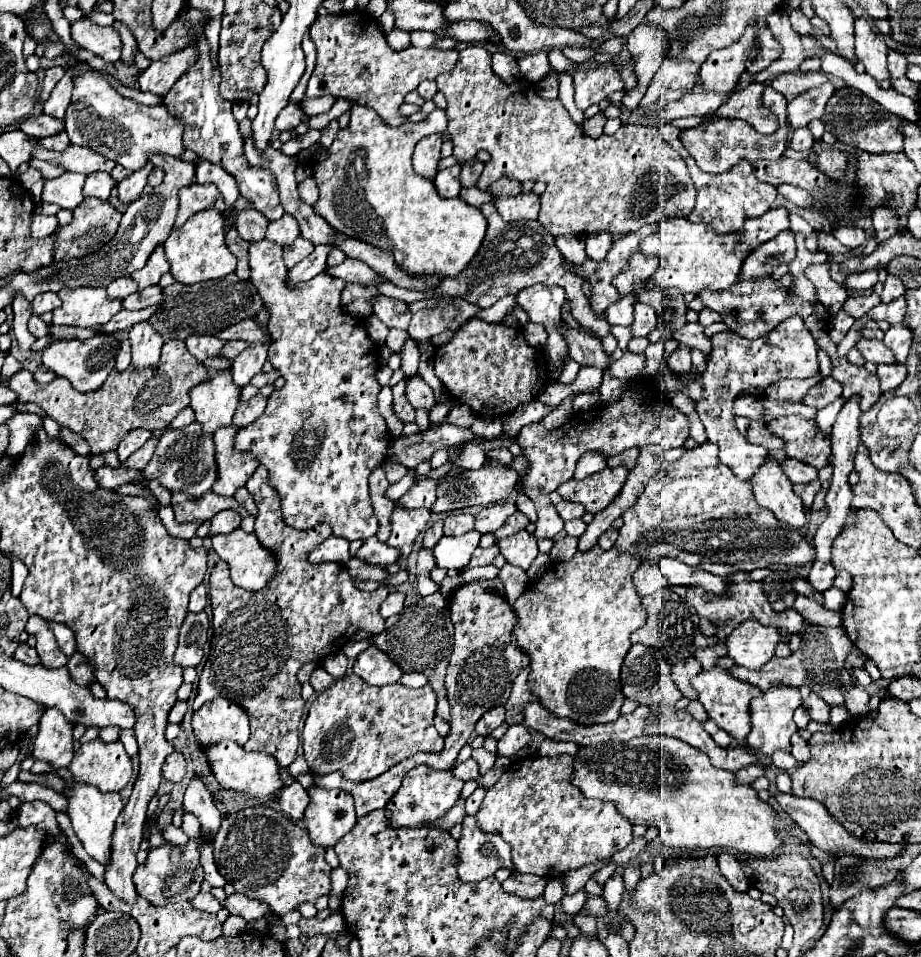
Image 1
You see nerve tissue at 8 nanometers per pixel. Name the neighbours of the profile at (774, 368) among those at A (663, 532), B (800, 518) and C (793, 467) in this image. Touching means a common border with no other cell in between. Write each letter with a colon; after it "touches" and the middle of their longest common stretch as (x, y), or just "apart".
A: touches (724, 463)
B: touches (759, 466)
C: apart

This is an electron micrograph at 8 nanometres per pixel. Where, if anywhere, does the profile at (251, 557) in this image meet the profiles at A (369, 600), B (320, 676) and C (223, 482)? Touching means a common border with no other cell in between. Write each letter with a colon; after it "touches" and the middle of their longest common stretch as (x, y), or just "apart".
A: touches (271, 576)
B: apart
C: apart

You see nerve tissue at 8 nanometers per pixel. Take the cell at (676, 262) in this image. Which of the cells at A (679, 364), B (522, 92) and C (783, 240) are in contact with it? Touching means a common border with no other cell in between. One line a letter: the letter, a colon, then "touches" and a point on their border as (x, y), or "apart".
A: apart
B: touches (671, 216)
C: touches (757, 248)

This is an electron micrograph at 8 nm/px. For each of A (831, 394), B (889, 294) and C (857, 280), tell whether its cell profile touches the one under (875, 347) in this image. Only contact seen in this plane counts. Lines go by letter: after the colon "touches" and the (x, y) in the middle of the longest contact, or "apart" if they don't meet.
A: apart
B: apart
C: apart

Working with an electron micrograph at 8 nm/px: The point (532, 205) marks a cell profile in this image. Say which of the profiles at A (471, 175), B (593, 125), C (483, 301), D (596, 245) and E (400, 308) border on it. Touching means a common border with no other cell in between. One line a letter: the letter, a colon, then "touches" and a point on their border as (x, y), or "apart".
A: apart
B: apart
C: touches (510, 221)
D: apart
E: apart

